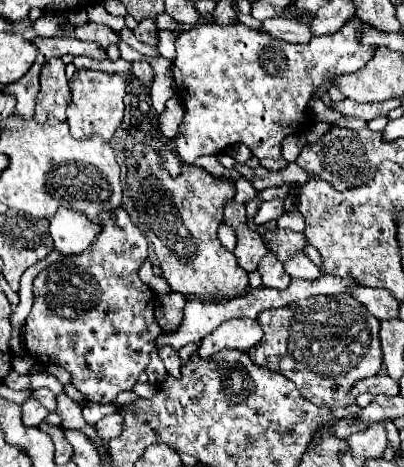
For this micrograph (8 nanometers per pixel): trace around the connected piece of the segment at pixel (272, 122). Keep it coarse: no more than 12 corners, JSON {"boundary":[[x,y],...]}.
{"boundary":[[363,21],[309,45],[243,23],[177,37],[179,157],[243,143],[271,171],[309,97],[375,55]]}

